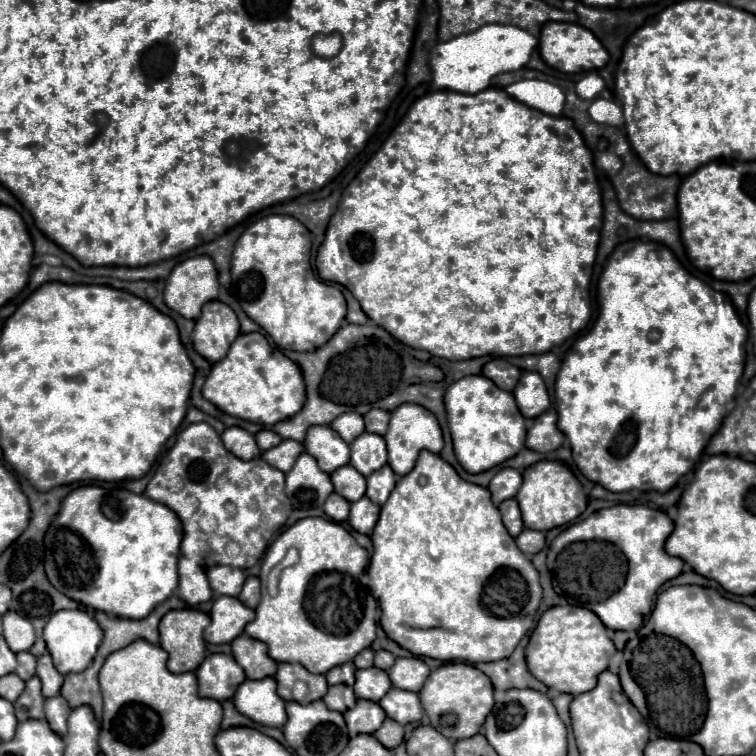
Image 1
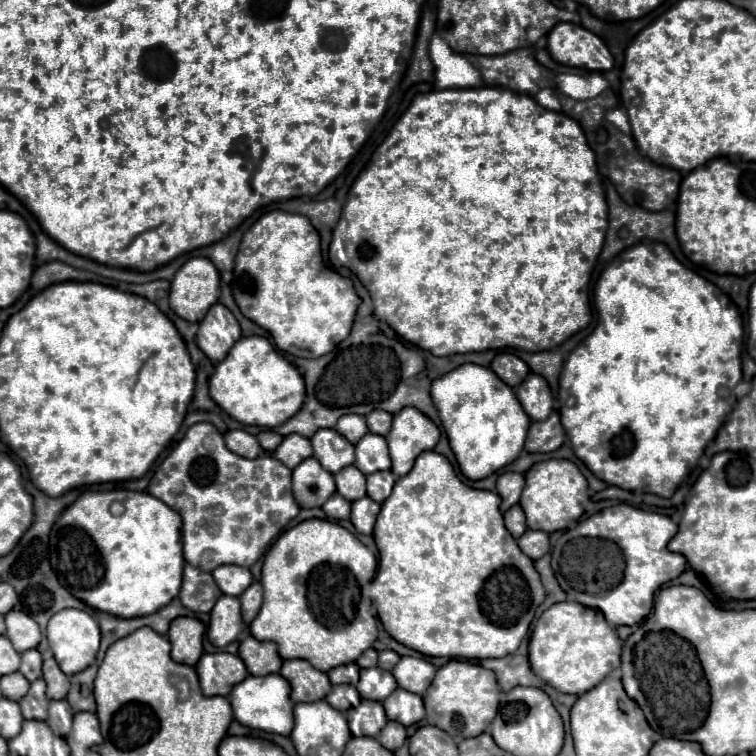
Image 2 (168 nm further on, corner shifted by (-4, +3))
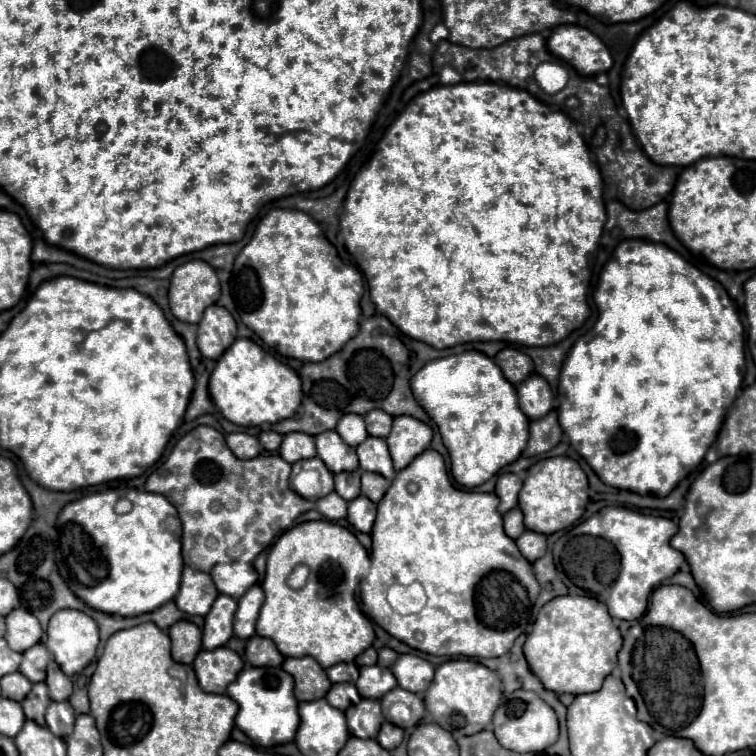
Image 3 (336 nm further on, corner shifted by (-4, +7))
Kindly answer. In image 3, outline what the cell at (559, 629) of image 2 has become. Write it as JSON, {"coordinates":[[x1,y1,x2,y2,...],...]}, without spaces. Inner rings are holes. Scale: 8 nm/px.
{"coordinates":[[564,595,548,601,528,633,524,655,534,675,554,693,594,693,618,663,622,635,612,623,606,605,594,597]]}

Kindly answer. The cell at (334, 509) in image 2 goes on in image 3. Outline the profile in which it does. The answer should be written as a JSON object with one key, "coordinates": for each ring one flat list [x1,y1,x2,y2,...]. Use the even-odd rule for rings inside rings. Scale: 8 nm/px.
{"coordinates":[[330,493,328,497,322,497,316,501,316,509,328,519,328,521,338,521,338,519,344,519,346,517,346,509,348,509,348,503,338,495,338,493]]}

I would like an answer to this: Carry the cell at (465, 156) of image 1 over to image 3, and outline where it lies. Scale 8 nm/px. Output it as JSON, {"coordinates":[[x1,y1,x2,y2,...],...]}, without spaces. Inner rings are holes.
{"coordinates":[[492,81,438,85,414,97,406,111,388,127,382,141,378,141,376,153,370,156,354,177,344,201,344,213,340,215,340,235,344,237,346,249,356,259,368,281,370,297,376,309,386,315,404,335,436,349,472,341,506,341,526,347,546,347,562,341,568,337,568,333,582,327,590,315,586,301,590,283,588,265,598,249,607,218,602,191,604,183,600,169,594,161,590,165,590,153,584,145,584,139,580,137,576,125,572,135,572,121,564,113,550,109,524,89]]}

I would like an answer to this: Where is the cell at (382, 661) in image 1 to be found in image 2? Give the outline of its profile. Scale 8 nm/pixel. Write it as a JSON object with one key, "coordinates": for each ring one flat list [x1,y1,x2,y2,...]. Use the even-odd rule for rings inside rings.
{"coordinates":[[380,651,378,653,378,667,390,671,398,663,398,659,400,659,400,655,394,651]]}

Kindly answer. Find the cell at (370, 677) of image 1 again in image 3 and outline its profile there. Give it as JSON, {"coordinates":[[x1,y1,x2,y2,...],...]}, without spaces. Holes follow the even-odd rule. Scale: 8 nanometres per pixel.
{"coordinates":[[380,665,360,667,360,679,356,681,356,689,362,697,382,699,394,687,396,687,396,677,388,667]]}

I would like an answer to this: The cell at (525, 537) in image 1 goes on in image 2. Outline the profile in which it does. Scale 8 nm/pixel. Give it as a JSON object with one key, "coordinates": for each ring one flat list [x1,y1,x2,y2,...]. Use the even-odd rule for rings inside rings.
{"coordinates":[[528,529,528,531,518,539,518,547,520,547,530,559,540,559,542,555,546,555,546,553,550,551,548,533]]}

